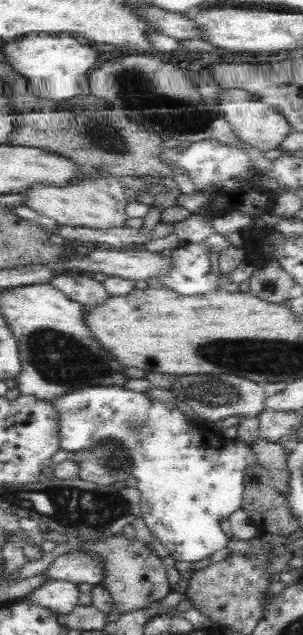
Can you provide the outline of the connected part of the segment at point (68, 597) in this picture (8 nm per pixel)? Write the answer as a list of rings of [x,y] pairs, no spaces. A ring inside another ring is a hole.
[[[63,579],[45,581],[43,585],[23,596],[40,606],[54,610],[55,614],[70,614],[78,605],[78,587],[75,583],[64,582]]]

